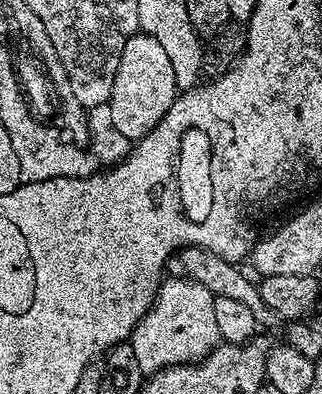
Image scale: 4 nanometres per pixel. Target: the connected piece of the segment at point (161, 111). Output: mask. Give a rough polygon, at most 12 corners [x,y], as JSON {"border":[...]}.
{"border":[[155,38],[123,46],[109,99],[122,141],[136,142],[179,95]]}

